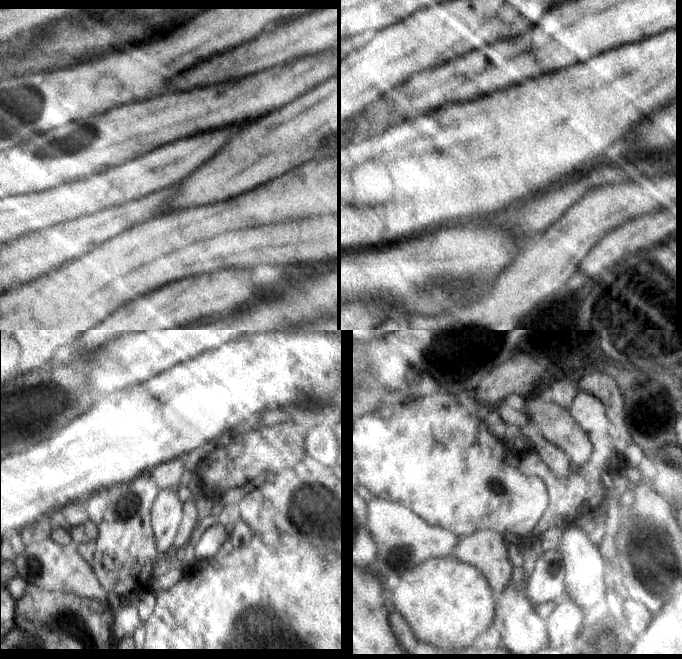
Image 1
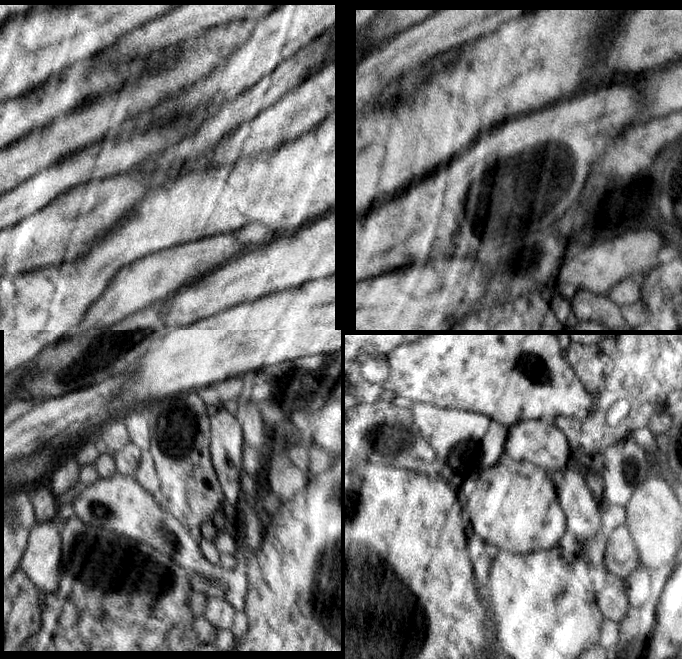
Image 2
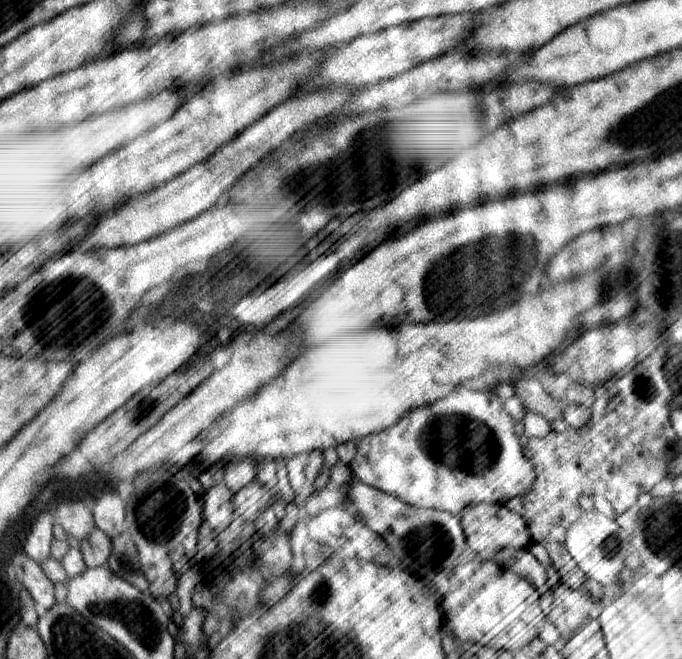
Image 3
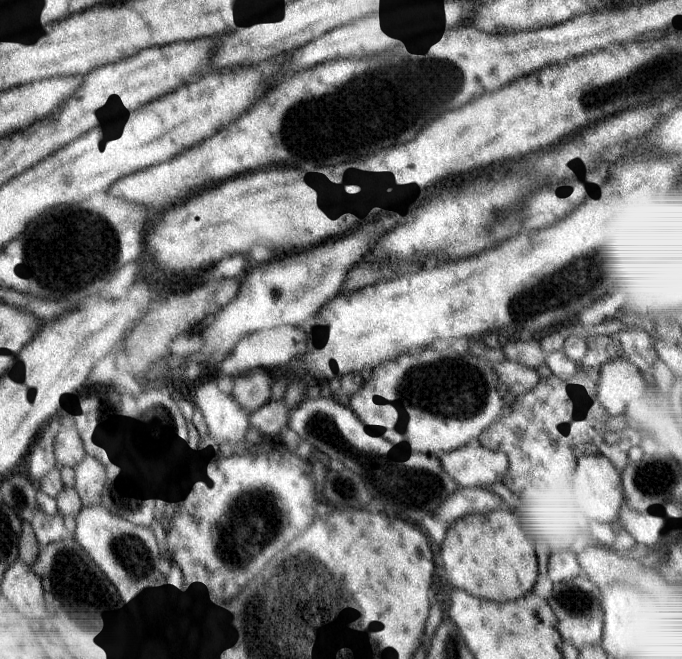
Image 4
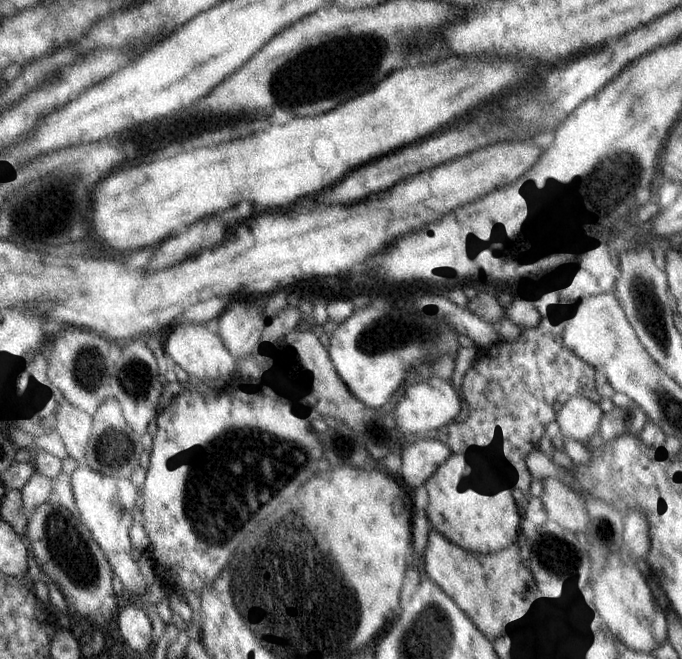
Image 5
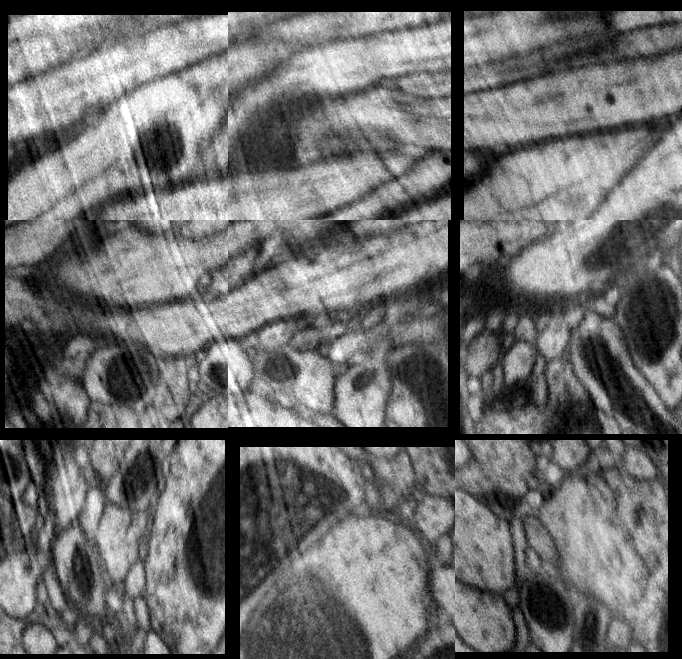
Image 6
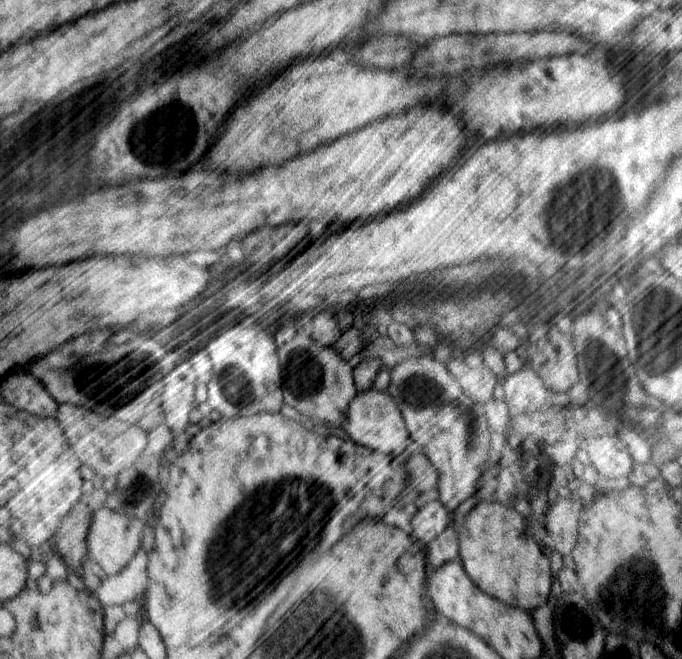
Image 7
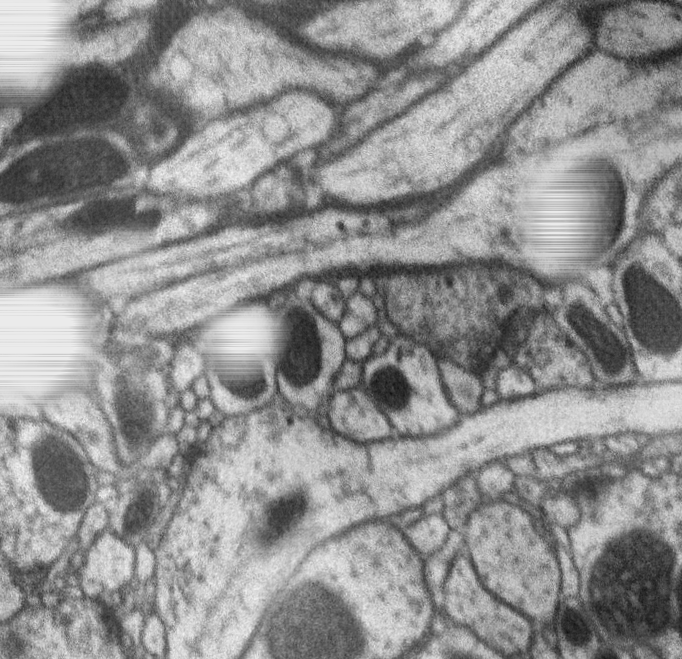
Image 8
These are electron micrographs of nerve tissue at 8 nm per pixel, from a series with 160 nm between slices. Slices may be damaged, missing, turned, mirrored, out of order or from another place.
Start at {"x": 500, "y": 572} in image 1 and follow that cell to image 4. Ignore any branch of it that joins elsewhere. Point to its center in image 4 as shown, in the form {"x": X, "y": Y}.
{"x": 471, "y": 467}

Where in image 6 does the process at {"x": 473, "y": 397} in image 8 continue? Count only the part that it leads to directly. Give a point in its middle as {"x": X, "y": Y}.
{"x": 482, "y": 354}

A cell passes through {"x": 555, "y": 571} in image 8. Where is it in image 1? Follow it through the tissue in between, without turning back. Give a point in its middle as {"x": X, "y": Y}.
{"x": 447, "y": 605}

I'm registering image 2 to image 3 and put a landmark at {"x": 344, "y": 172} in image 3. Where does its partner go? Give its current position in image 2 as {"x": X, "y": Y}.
{"x": 375, "y": 97}

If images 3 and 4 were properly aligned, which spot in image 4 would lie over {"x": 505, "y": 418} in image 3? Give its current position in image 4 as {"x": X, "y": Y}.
{"x": 504, "y": 367}

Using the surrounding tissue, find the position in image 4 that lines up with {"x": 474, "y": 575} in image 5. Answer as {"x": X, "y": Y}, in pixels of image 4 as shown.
{"x": 491, "y": 627}

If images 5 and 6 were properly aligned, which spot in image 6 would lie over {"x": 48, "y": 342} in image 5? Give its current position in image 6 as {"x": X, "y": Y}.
{"x": 87, "y": 360}

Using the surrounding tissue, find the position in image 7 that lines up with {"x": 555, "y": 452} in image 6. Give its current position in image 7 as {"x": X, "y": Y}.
{"x": 591, "y": 467}

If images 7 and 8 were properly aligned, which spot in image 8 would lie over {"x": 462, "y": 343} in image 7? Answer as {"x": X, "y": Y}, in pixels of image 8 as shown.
{"x": 451, "y": 332}

